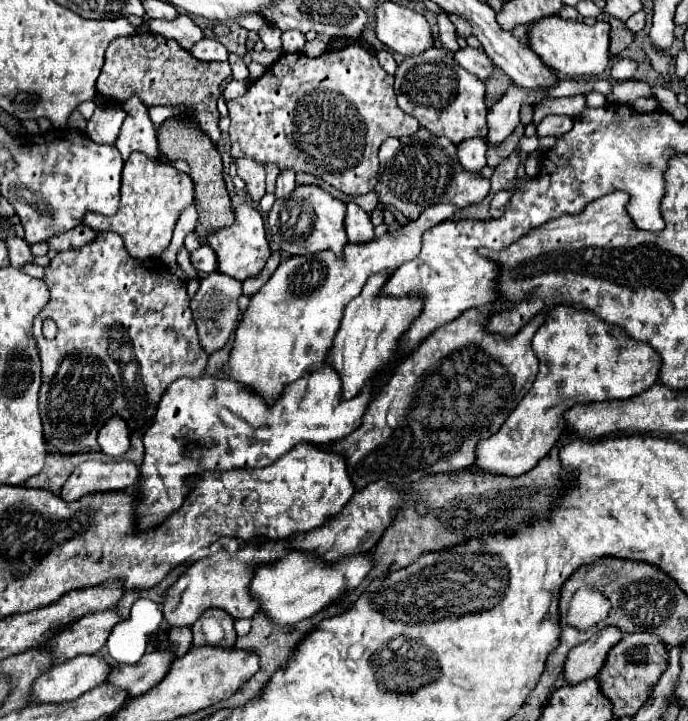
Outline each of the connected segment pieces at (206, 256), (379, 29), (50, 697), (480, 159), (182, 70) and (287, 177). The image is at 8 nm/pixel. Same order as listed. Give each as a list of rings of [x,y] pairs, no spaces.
[[[202,244],[200,248],[196,248],[194,252],[190,252],[190,260],[192,260],[192,266],[200,272],[200,274],[210,274],[210,272],[216,272],[216,256],[214,252]]]
[[[394,2],[376,6],[376,36],[402,56],[416,56],[434,44],[426,18]]]
[[[96,654],[56,662],[34,682],[32,702],[70,702],[106,682],[108,674],[110,664]]]
[[[472,138],[472,140],[460,142],[458,158],[460,158],[460,164],[468,170],[482,170],[486,166],[486,140]]]
[[[138,32],[134,36],[118,36],[110,42],[108,50],[106,50],[106,62],[102,68],[102,74],[96,82],[98,92],[102,92],[104,98],[114,100],[114,102],[122,102],[126,100],[130,94],[136,94],[146,106],[156,106],[156,104],[188,104],[196,108],[196,116],[192,116],[200,128],[210,136],[212,142],[220,140],[220,128],[218,128],[218,110],[216,110],[216,100],[222,94],[220,92],[220,84],[230,76],[230,64],[228,62],[202,62],[196,60],[188,50],[180,48],[174,40],[168,40],[160,34],[152,34],[152,32]]]
[[[284,170],[280,172],[278,180],[276,180],[276,198],[284,198],[292,192],[292,188],[296,186],[296,180],[294,180],[294,172],[292,170]]]

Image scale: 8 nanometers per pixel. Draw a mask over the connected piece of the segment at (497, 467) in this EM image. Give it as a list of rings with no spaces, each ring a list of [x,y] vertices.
[[[564,304],[550,310],[546,324],[534,334],[532,348],[540,360],[540,372],[500,432],[478,444],[474,464],[476,470],[506,476],[518,476],[532,470],[564,432],[566,410],[574,404],[626,400],[630,396],[638,396],[658,382],[662,366],[662,358],[648,344],[612,336],[608,332],[608,324],[592,312]]]

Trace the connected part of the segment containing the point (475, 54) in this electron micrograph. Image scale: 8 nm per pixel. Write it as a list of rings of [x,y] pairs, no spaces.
[[[466,46],[466,48],[458,50],[458,52],[454,52],[454,58],[456,58],[456,62],[458,62],[464,70],[476,74],[480,80],[488,80],[488,76],[490,76],[492,70],[494,70],[494,62],[488,60],[488,56],[486,56],[480,48],[470,48],[470,46]]]

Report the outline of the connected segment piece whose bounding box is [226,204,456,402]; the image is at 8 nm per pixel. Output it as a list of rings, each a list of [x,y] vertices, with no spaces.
[[[436,204],[432,208],[426,208],[418,220],[408,222],[406,226],[400,226],[396,230],[386,232],[380,238],[372,238],[362,244],[346,244],[342,256],[336,256],[334,252],[316,252],[316,254],[306,254],[306,256],[290,256],[280,262],[276,272],[270,276],[270,280],[250,298],[250,306],[244,312],[240,326],[236,330],[236,340],[230,352],[226,376],[250,386],[256,390],[260,396],[264,396],[266,402],[274,402],[284,386],[292,384],[294,380],[318,370],[326,362],[328,348],[332,346],[336,328],[342,320],[342,312],[350,300],[354,300],[366,280],[380,270],[396,270],[402,264],[414,260],[420,252],[422,246],[422,234],[424,230],[452,218],[456,212],[456,206],[452,204]]]

